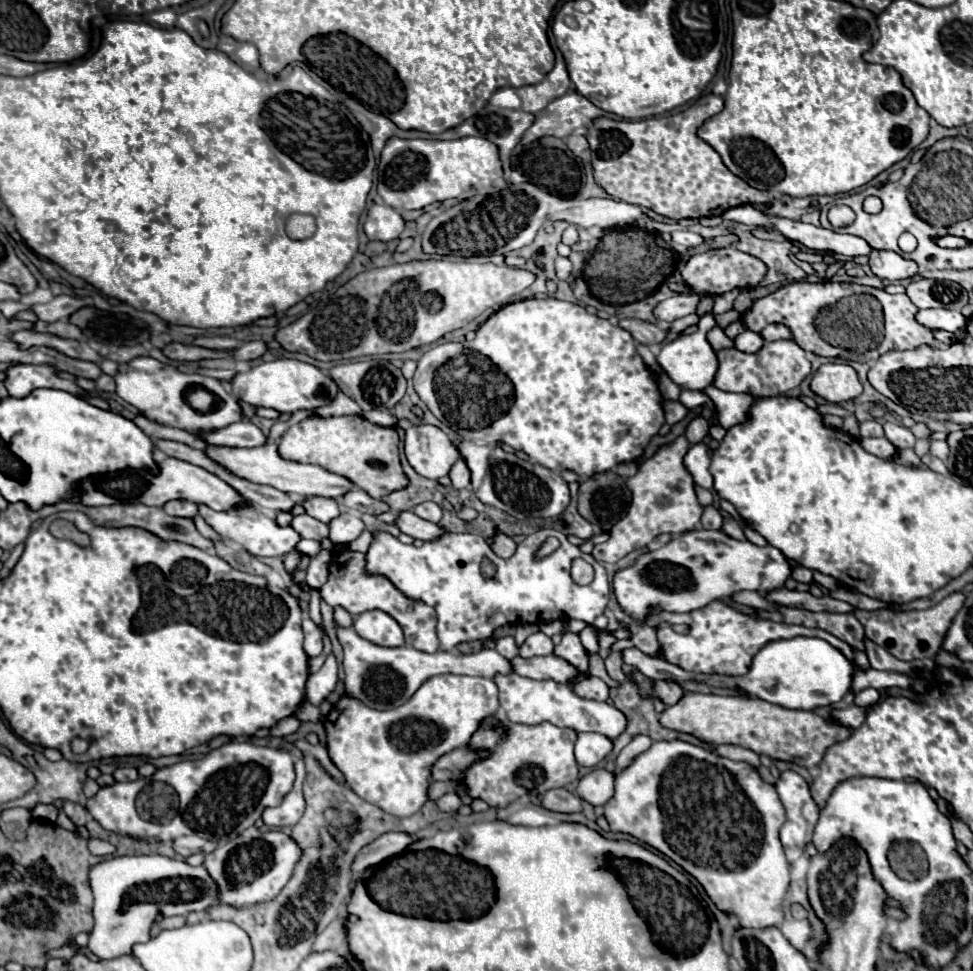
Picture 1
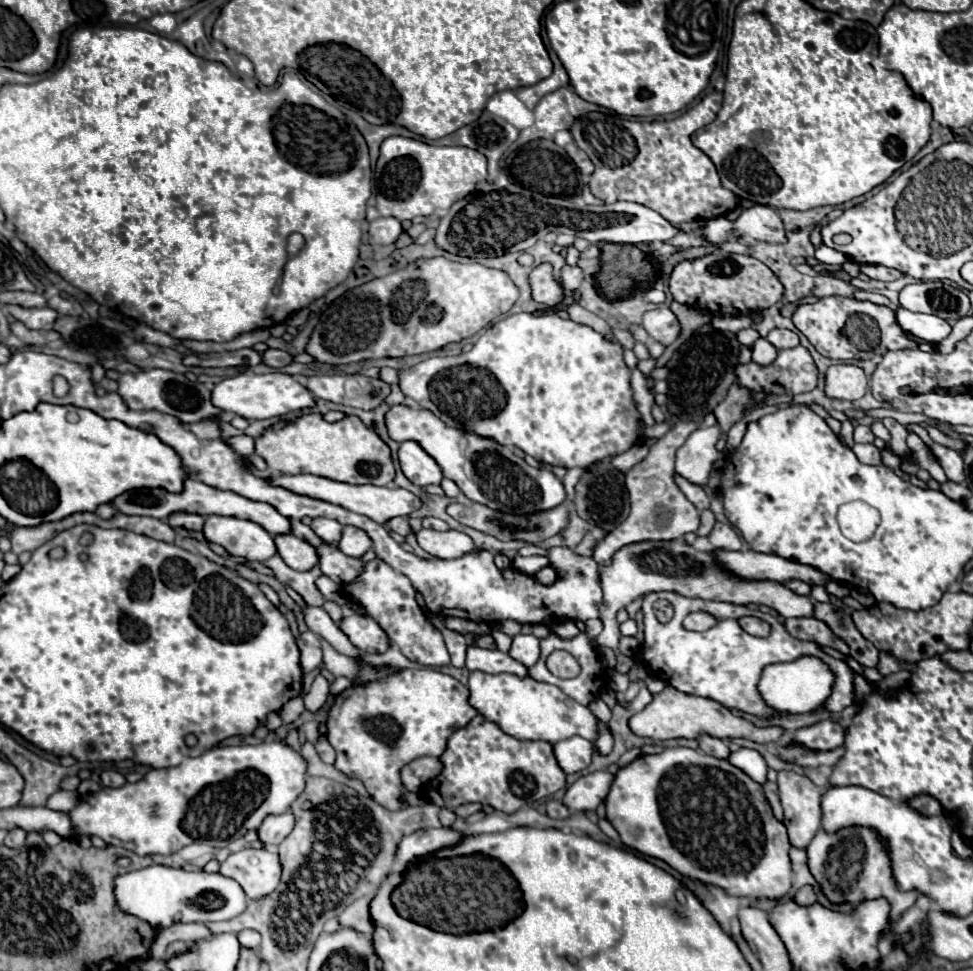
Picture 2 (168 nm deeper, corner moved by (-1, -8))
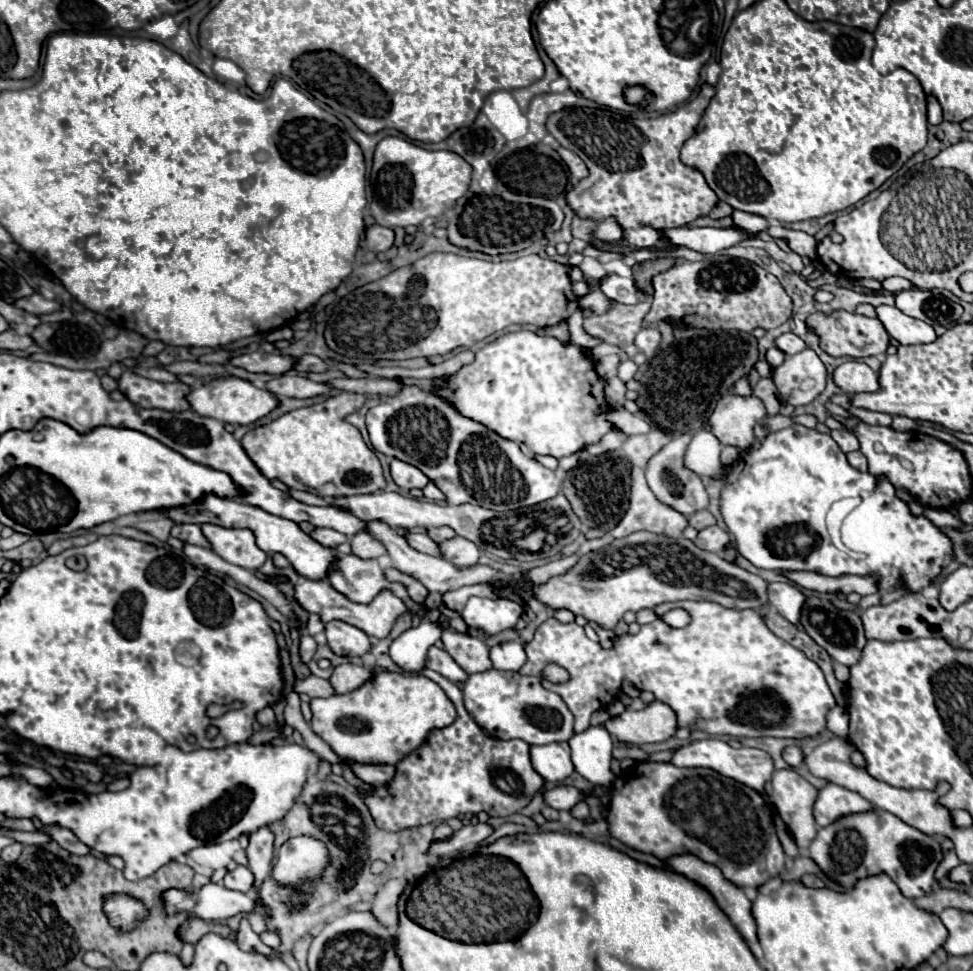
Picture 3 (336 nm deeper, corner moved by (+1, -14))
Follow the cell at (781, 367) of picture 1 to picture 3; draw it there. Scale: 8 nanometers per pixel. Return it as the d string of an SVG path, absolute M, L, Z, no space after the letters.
M805 348L799 354L785 356L785 362L773 370L773 382L779 398L791 406L813 402L825 390L827 370L819 356Z

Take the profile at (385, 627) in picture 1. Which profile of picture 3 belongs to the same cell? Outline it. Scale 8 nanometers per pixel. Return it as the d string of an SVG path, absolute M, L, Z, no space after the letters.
M333 620L325 624L325 634L331 650L339 656L363 656L371 650L369 636L359 630L357 626L351 626L341 620Z

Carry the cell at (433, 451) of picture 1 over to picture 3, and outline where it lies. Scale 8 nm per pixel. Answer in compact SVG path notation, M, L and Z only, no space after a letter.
M391 460L391 476L395 480L395 484L403 490L411 490L411 488L425 488L429 478L415 468L413 464L407 464L403 460Z

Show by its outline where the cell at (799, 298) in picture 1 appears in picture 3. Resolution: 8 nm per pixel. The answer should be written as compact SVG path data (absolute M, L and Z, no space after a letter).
M835 310L835 312L813 312L807 318L807 328L819 338L821 350L825 350L829 356L841 358L867 358L867 356L881 356L889 348L889 334L885 326L877 318L867 318L855 312L847 310Z

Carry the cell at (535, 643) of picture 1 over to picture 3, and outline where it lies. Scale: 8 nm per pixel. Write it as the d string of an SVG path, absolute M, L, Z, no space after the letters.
M511 640L505 644L497 644L489 650L489 656L493 660L493 668L495 670L521 670L521 666L527 660L525 654L525 646L519 640Z

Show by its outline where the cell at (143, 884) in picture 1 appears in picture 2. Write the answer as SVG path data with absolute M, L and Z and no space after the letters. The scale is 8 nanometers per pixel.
M149 866L143 870L127 872L115 878L115 896L117 904L123 912L139 916L147 922L165 922L171 926L175 922L211 922L211 920L231 920L239 916L247 908L247 896L243 888L223 874L209 874L209 872L187 872L181 868L167 868L167 866Z

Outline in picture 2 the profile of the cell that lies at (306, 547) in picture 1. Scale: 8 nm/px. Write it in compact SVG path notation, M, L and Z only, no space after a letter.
M279 534L273 538L277 554L291 566L293 570L311 570L319 558L315 554L315 548L301 538L295 538L293 534Z

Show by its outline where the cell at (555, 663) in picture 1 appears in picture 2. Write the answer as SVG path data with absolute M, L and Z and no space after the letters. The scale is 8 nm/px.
M477 644L467 646L467 660L465 660L469 670L481 670L487 674L517 674L517 676L527 676L527 668L521 662L515 662L501 650L487 650Z

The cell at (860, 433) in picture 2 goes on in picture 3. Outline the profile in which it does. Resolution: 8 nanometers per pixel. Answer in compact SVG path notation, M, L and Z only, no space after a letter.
M833 430L831 432L831 438L839 444L839 448L843 452L851 452L851 450L859 450L859 440L853 432L849 430Z

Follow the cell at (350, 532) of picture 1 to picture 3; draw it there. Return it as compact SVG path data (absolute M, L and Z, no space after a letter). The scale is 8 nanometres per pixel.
M365 532L351 536L349 544L351 544L353 554L359 556L359 558L363 558L363 560L367 560L367 558L379 558L379 556L385 554L385 546L377 538L373 538L371 534L365 534Z

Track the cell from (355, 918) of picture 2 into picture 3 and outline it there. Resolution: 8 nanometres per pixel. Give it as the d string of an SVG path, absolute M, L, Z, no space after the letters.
M389 880L383 884L383 888L375 894L373 902L371 902L371 914L373 918L385 926L385 928L393 928L397 926L397 900L399 894L405 890L405 880Z

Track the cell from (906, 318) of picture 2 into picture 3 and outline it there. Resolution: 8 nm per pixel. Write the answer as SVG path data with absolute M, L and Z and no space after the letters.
M877 306L877 318L883 322L889 336L899 344L929 344L937 340L933 326L905 316L895 306Z

